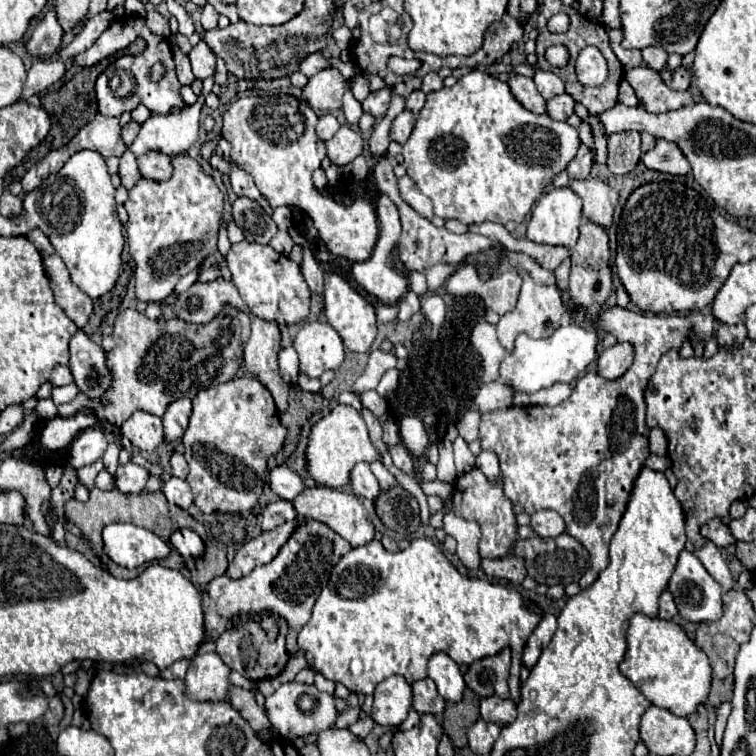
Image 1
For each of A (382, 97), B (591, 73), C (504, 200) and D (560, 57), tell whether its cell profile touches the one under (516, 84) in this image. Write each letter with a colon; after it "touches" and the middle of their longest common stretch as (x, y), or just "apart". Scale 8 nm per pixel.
A: apart
B: apart
C: touches (520, 102)
D: apart

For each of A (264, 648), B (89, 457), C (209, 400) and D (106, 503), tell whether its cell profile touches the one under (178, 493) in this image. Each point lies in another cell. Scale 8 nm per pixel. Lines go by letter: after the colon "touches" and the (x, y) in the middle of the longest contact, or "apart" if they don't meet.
A: apart
B: apart
C: touches (190, 489)
D: touches (164, 496)

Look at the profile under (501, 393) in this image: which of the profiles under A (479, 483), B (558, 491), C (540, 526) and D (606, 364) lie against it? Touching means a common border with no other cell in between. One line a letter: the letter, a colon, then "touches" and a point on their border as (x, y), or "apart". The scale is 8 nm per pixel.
A: apart
B: touches (496, 408)
C: apart
D: apart

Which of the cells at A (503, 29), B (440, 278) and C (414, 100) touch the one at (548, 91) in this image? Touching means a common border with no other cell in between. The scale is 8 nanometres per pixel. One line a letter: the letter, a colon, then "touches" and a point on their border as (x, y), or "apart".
A: apart
B: apart
C: apart

